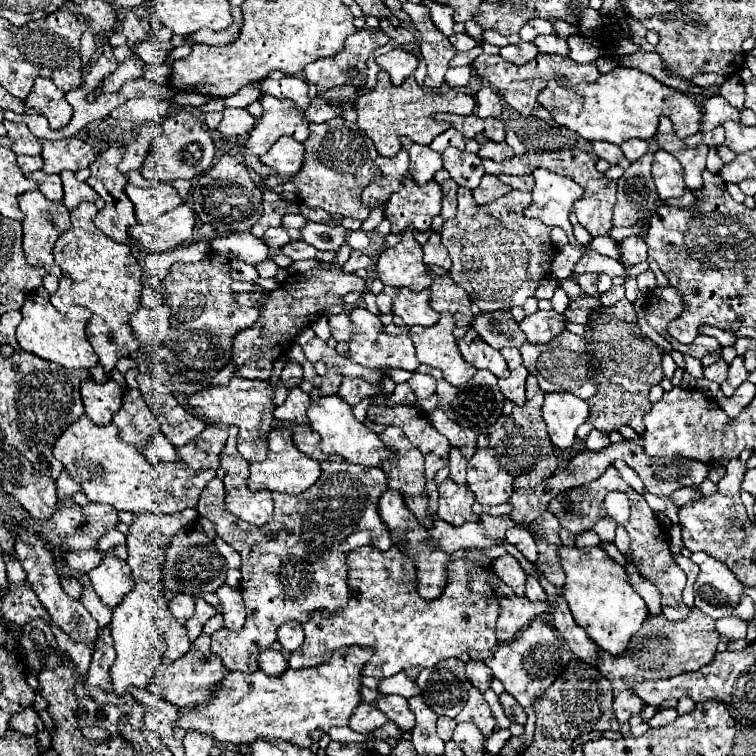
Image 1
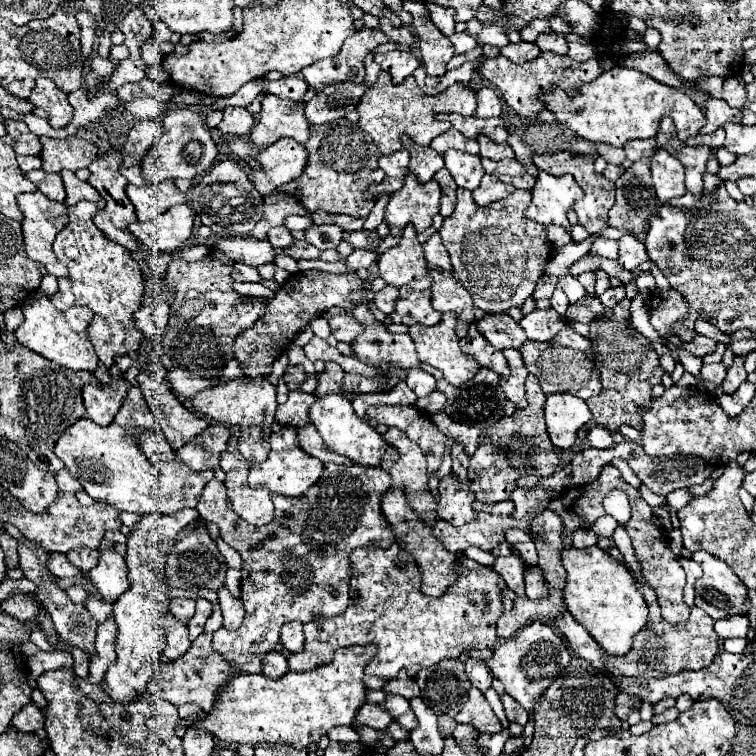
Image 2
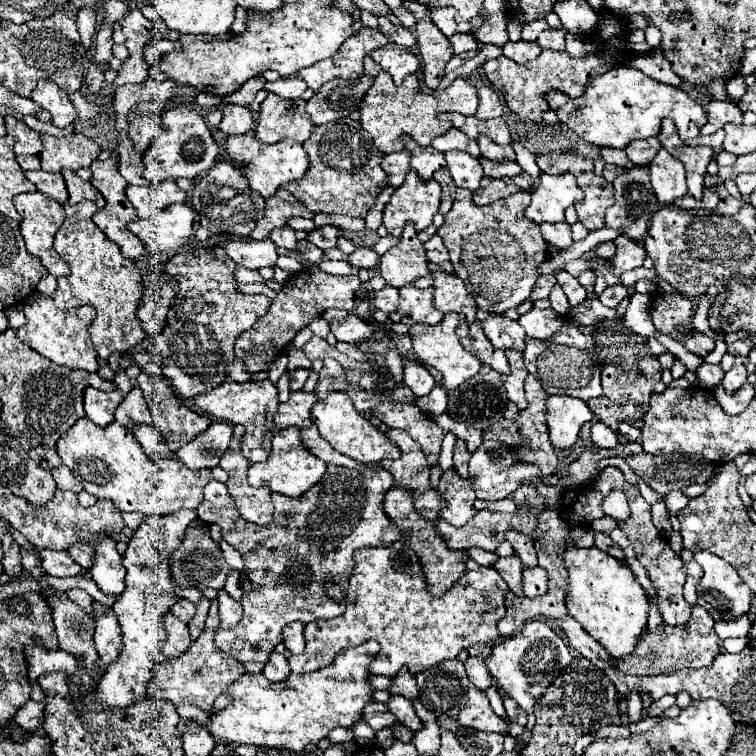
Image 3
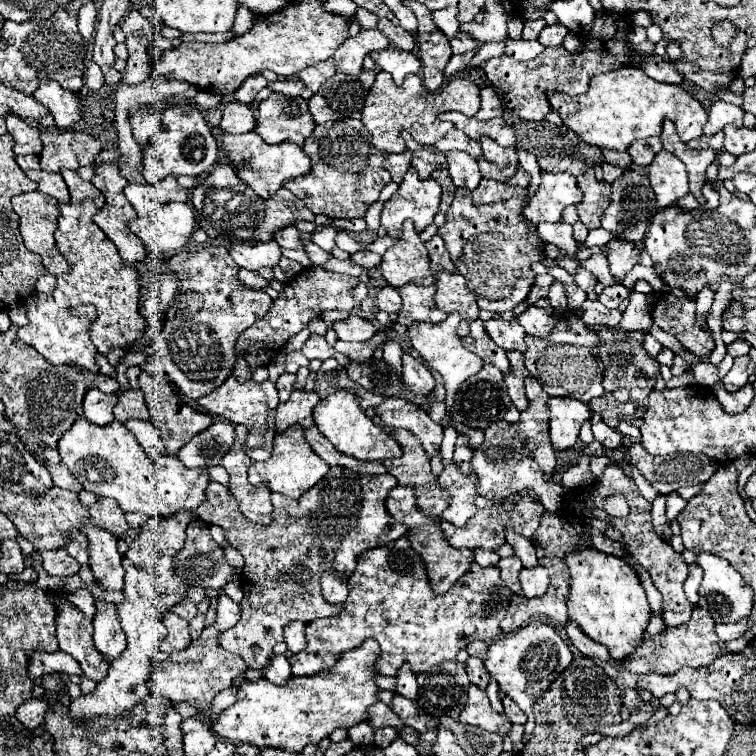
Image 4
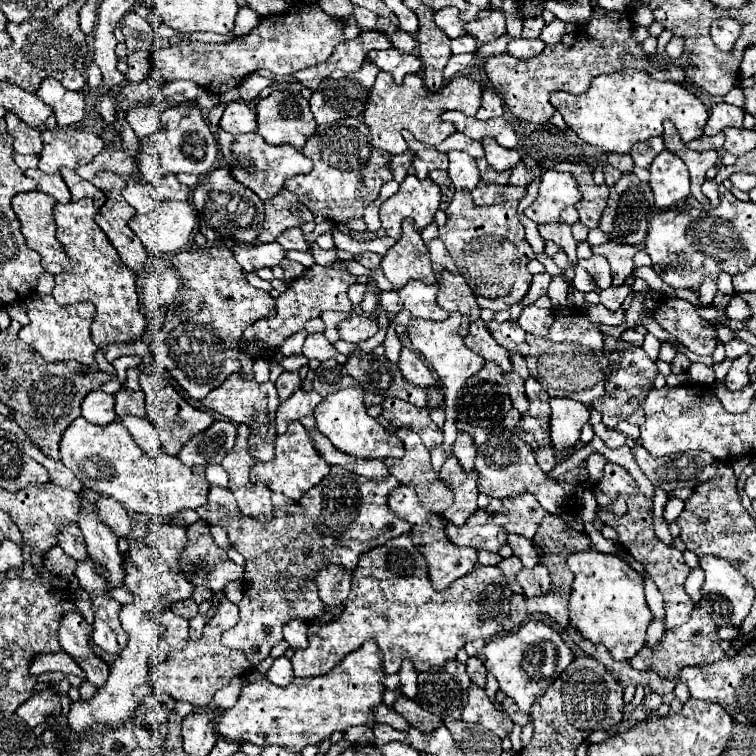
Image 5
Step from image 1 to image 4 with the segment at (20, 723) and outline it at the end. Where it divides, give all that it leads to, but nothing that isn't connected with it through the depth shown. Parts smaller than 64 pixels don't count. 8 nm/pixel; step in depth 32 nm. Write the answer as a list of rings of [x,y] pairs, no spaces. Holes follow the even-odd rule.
[[[44,696],[44,698],[40,698],[40,700],[36,700],[36,698],[30,698],[30,700],[26,700],[18,710],[16,710],[16,718],[28,728],[28,730],[34,730],[34,728],[38,728],[42,722],[44,722],[44,714],[46,714],[46,710],[48,710],[48,698]]]

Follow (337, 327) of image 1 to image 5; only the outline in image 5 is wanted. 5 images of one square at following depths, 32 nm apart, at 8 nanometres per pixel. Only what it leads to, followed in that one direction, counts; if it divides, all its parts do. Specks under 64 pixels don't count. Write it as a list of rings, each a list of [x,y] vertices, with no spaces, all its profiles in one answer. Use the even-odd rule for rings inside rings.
[[[352,314],[338,324],[338,332],[340,332],[340,338],[346,342],[362,342],[372,338],[378,332],[378,326],[368,316]]]

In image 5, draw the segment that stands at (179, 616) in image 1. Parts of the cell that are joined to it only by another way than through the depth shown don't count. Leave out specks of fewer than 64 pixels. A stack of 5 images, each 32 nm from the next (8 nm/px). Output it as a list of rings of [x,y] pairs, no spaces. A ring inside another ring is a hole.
[[[182,600],[182,602],[176,602],[174,606],[172,606],[172,610],[176,612],[176,614],[180,614],[182,618],[186,618],[186,620],[190,620],[190,618],[194,618],[196,616],[196,612],[198,612],[198,606],[196,606],[196,602],[194,600]]]

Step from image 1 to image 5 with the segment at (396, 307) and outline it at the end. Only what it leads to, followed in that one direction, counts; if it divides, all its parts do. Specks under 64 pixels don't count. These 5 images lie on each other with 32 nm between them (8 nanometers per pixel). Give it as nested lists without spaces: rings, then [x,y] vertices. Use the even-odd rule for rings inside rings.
[[[408,282],[404,288],[398,290],[404,306],[396,314],[396,324],[408,324],[412,318],[424,318],[442,322],[448,318],[448,314],[436,304],[436,284],[420,284],[420,282]]]

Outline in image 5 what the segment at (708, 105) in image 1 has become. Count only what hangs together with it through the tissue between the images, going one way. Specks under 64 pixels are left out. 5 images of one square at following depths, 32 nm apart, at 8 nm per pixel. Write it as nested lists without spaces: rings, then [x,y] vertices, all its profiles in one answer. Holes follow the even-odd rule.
[[[718,102],[710,108],[710,118],[704,126],[704,134],[714,136],[714,134],[722,132],[722,128],[726,128],[726,126],[742,128],[742,118],[744,118],[742,108],[736,108],[736,106],[726,104],[726,102]]]

